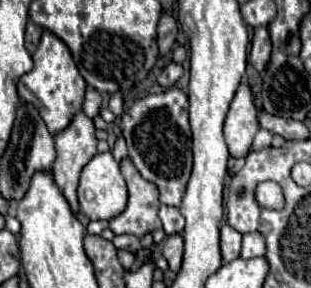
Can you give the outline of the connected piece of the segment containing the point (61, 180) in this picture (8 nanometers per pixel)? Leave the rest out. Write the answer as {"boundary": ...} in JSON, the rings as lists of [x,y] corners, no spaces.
{"boundary":[[[78,111],[70,125],[54,135],[56,143],[56,161],[52,165],[52,175],[56,185],[62,189],[64,197],[68,199],[72,211],[78,211],[76,187],[80,179],[82,167],[96,155],[98,139],[94,135],[96,127],[84,111]]]}

